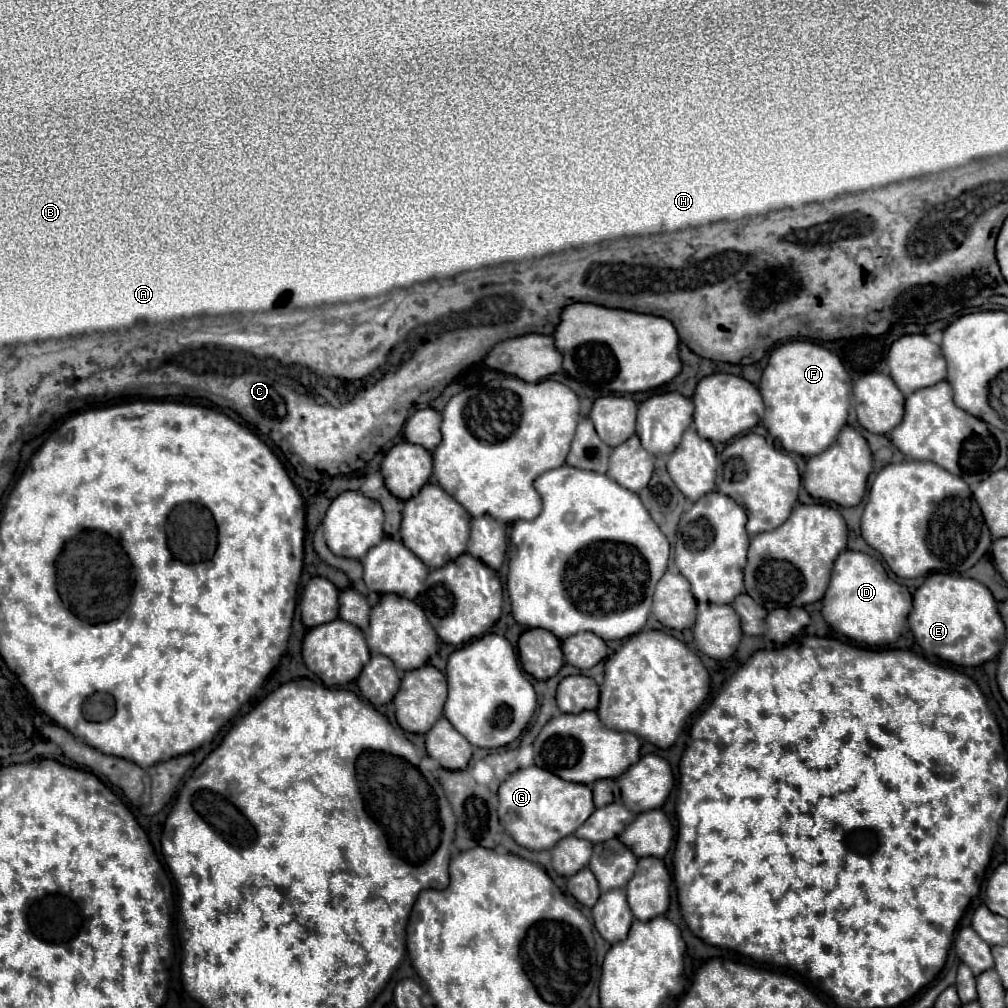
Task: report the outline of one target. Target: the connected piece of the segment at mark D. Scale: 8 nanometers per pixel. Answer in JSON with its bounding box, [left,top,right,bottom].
[822,550,912,646]

